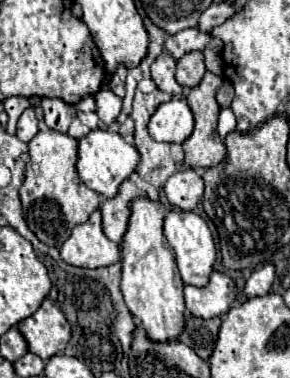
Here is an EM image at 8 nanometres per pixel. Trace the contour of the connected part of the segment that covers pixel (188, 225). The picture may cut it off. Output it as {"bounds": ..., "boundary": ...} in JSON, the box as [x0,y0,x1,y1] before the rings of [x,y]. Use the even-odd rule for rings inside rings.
{"bounds":[163,209,215,287],"boundary":[[[173,209],[165,215],[165,225],[163,225],[163,233],[169,241],[169,245],[175,251],[175,259],[181,271],[181,277],[185,283],[195,285],[195,287],[203,287],[209,281],[209,273],[213,271],[215,265],[215,243],[213,243],[213,235],[205,223],[205,219],[201,219],[199,215],[195,215],[193,211],[181,211],[181,209]]]}

